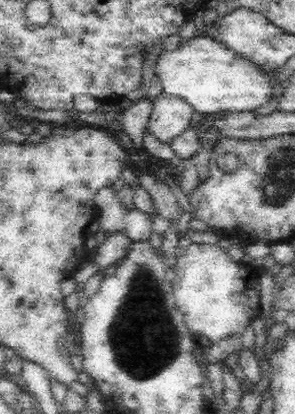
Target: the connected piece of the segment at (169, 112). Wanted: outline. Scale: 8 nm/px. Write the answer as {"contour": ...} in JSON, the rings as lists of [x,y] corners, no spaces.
{"contour":[[[163,93],[153,97],[152,108],[143,124],[142,135],[157,137],[163,143],[170,143],[188,129],[192,109],[177,97]]]}

